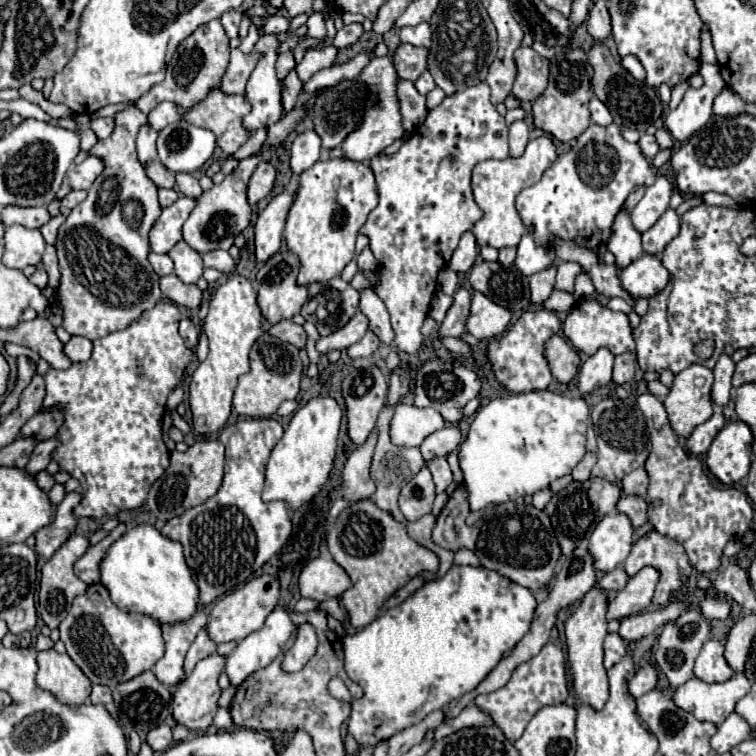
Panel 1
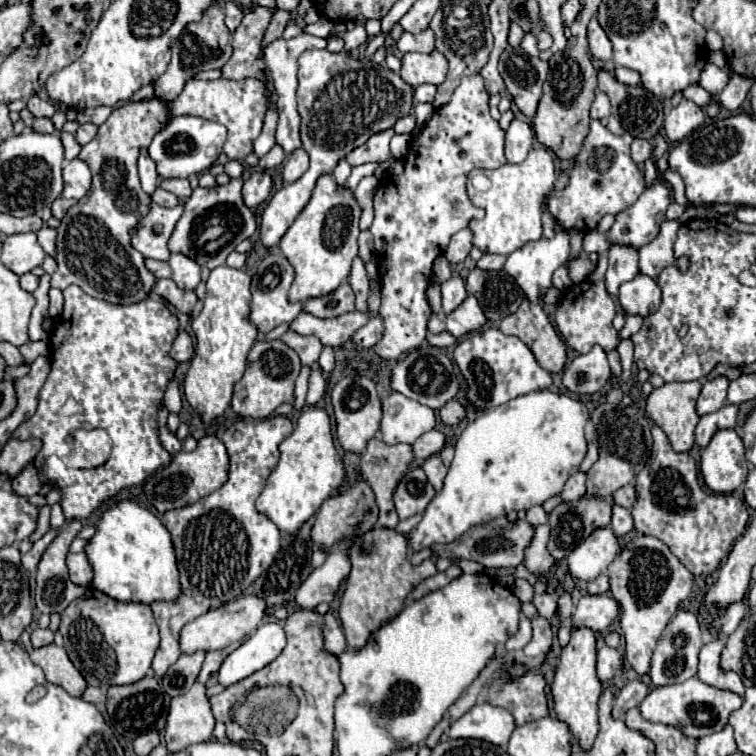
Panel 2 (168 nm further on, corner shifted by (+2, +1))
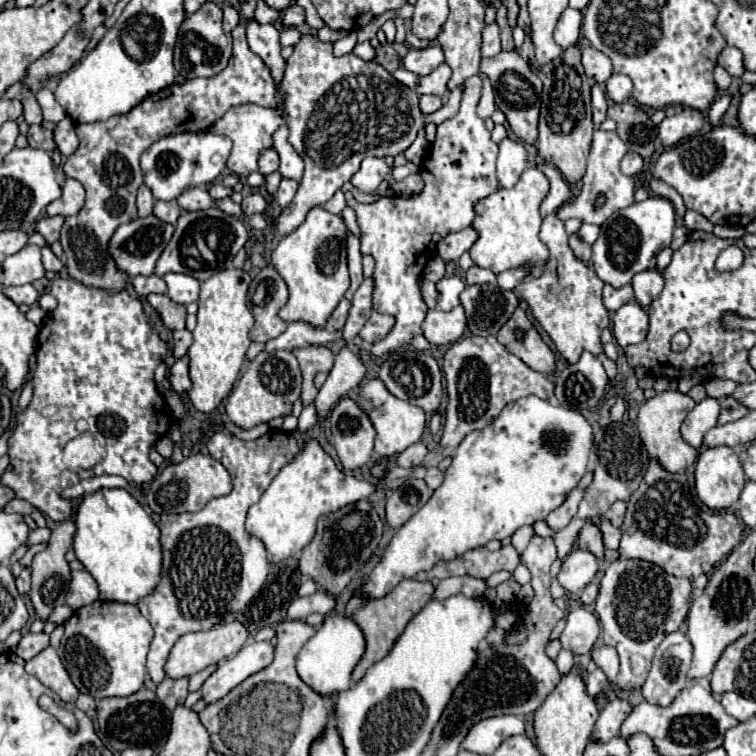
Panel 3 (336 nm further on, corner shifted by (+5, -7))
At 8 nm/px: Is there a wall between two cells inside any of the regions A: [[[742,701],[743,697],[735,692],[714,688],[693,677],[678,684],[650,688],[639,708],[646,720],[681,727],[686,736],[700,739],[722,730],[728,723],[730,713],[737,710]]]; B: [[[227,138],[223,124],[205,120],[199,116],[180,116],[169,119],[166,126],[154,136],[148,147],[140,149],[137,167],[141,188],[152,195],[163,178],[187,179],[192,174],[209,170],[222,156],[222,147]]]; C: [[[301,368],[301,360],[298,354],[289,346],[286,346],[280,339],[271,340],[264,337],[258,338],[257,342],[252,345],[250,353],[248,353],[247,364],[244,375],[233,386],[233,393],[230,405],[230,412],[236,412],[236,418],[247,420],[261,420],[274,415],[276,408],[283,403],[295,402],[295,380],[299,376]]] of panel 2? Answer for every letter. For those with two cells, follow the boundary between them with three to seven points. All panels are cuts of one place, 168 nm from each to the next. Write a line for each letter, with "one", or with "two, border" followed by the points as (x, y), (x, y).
A: one
B: two, border (147, 147), (148, 155), (154, 162), (160, 178)
C: one

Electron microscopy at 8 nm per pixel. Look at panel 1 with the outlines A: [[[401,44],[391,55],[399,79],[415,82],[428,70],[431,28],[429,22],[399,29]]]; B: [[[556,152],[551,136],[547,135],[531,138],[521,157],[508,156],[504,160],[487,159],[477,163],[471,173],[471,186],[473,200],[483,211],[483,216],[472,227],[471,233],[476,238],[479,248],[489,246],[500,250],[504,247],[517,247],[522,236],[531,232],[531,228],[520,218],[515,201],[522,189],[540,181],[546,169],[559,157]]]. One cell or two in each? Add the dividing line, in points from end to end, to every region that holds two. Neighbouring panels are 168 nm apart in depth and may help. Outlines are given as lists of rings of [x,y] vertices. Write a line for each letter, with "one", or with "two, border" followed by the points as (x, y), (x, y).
A: two, border (401, 43), (415, 45), (428, 48)
B: one

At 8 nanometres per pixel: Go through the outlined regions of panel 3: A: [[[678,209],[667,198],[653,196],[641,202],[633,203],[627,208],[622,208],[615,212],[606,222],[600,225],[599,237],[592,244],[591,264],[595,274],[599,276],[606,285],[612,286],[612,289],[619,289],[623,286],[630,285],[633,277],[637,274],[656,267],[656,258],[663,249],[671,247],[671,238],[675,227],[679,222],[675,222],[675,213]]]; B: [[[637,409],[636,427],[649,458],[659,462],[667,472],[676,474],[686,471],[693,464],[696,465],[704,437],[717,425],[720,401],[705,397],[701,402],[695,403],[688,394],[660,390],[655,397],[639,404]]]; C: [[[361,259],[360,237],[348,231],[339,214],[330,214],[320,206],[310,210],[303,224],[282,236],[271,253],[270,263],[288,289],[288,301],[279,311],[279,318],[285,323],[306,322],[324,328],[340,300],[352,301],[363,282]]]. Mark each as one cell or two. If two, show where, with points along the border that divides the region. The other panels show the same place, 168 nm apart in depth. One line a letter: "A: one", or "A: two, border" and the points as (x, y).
A: one
B: two, border (696, 403), (684, 418), (679, 431), (680, 436), (699, 451)
C: two, border (348, 231), (345, 251), (349, 285), (344, 291), (344, 297)

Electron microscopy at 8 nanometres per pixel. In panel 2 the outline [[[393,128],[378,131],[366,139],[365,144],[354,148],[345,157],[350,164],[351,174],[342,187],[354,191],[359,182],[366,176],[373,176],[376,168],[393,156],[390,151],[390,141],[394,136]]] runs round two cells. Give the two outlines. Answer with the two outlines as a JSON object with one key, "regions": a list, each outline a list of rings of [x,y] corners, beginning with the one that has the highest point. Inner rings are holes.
{"regions":[[[[387,128],[386,130],[378,131],[376,134],[371,134],[370,138],[366,139],[365,144],[351,150],[345,159],[350,164],[350,167],[356,167],[366,162],[386,162],[393,156],[390,151],[390,141],[394,134],[393,128]]],[[[366,162],[364,164],[360,164],[359,166],[351,167],[351,174],[347,178],[346,182],[342,184],[342,187],[347,190],[354,191],[355,188],[358,186],[359,182],[366,176],[373,176],[376,168],[380,165],[380,163],[369,163]]]]}

